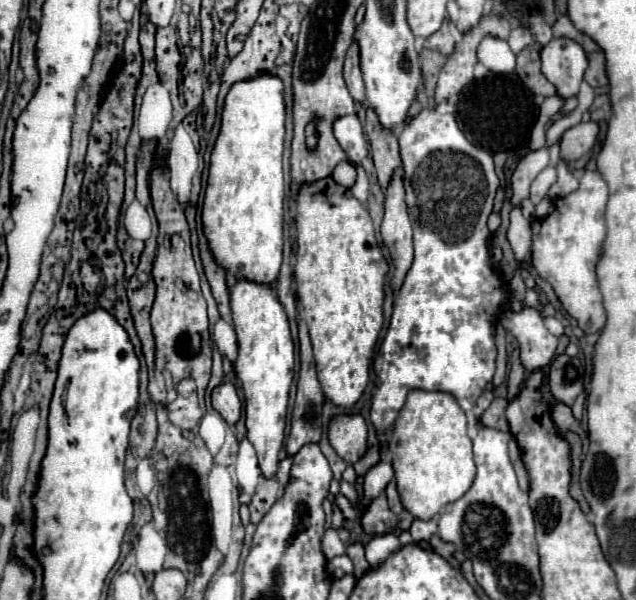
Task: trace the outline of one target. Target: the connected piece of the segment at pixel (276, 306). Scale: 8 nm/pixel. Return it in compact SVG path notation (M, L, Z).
M238 278L230 288L230 308L238 334L238 358L234 372L242 382L246 400L246 438L256 448L262 474L272 478L278 472L278 454L284 446L288 392L294 378L294 342L288 316L274 294L272 284L258 284L246 278Z

